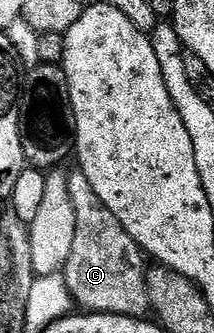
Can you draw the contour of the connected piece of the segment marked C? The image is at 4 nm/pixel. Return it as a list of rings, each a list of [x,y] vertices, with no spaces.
[[[73,173],[68,178],[78,225],[75,228],[74,249],[63,274],[76,306],[99,315],[148,316],[151,308],[146,279],[147,259],[141,246],[131,238],[127,229],[123,229],[115,213],[99,201],[85,175]]]

